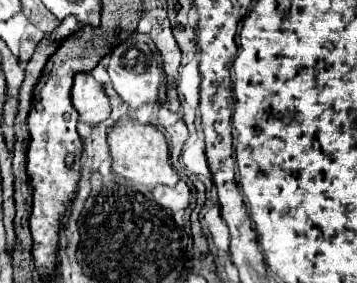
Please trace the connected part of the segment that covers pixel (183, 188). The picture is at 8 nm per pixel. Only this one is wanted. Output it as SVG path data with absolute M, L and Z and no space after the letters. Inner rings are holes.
M179 180L177 186L169 188L169 186L157 186L153 190L153 198L157 204L177 212L177 210L185 210L189 206L189 186Z

